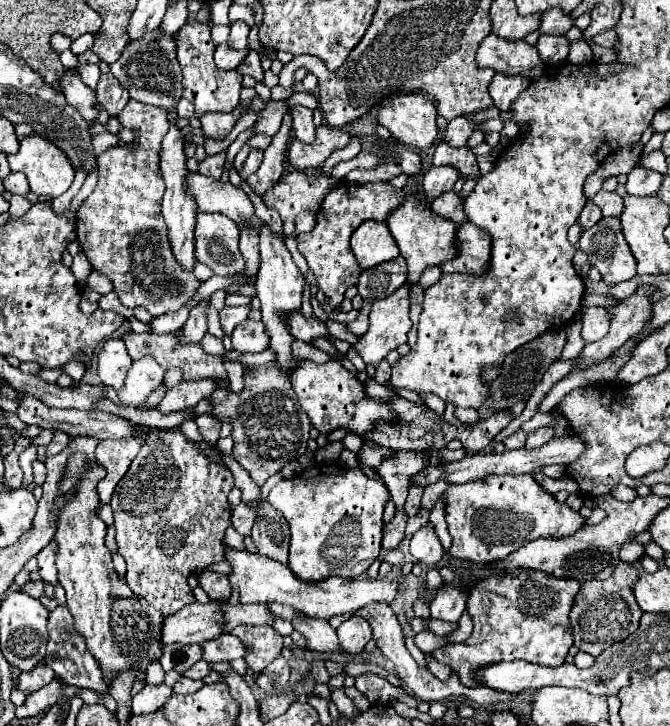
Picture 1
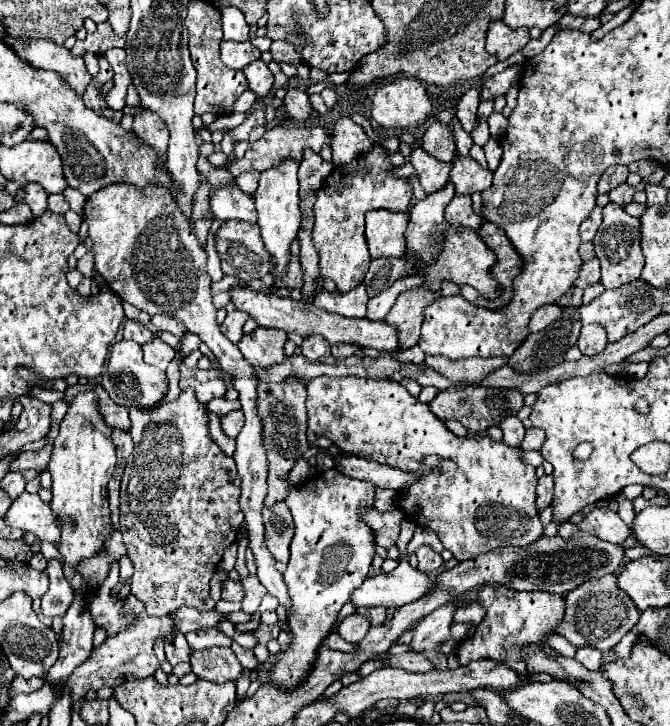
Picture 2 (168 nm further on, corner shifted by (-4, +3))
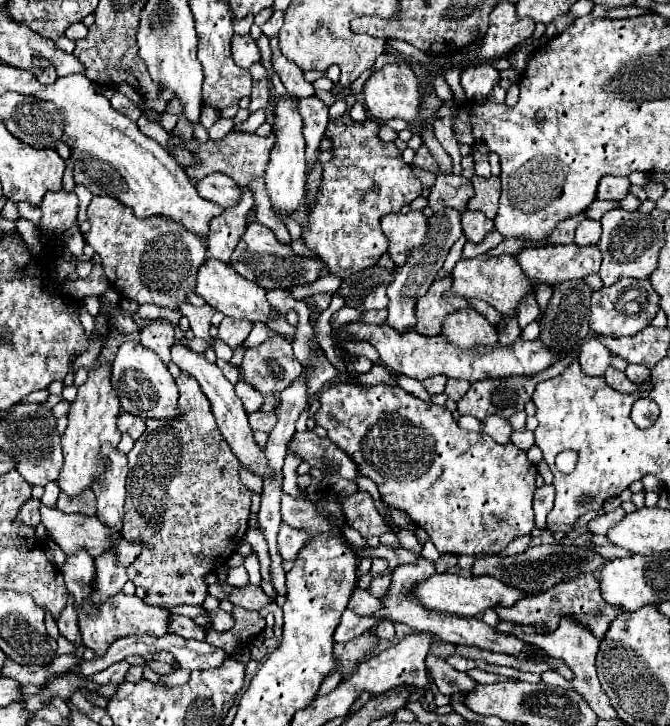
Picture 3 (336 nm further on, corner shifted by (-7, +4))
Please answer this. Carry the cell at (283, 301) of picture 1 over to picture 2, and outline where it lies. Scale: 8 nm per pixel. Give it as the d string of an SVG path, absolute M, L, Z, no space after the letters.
M285 160L281 166L261 172L259 188L255 192L255 206L259 216L259 228L263 244L271 256L273 268L271 278L277 282L285 276L289 260L291 260L291 242L297 238L299 226L301 226L301 210L299 210L299 182L297 182L297 168L299 164L295 160Z

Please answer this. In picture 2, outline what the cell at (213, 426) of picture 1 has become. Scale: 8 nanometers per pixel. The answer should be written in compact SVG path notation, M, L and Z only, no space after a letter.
M231 410L229 414L221 416L221 428L229 438L235 438L243 428L243 420L245 420L245 416L241 410Z

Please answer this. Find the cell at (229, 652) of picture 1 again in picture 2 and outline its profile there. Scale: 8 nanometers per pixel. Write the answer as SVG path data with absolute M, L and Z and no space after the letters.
M203 630L203 632L187 632L187 642L193 650L207 650L207 648L215 648L215 646L231 646L233 640L223 634L221 630Z

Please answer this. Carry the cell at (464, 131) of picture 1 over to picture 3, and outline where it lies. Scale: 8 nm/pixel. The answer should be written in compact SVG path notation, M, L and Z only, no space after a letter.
M422 145L422 147L418 149L418 153L416 153L416 157L414 157L414 165L416 165L418 169L430 171L430 173L438 173L438 167L436 167L432 155L426 151L426 145Z

